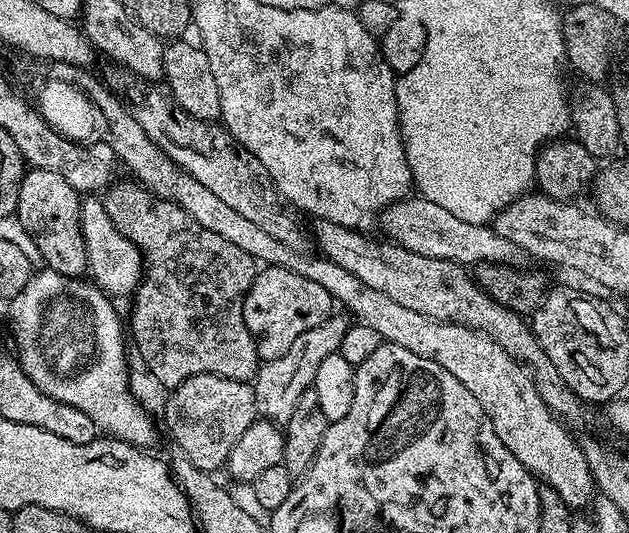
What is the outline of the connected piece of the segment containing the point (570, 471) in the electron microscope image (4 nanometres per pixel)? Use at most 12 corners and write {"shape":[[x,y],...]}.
{"shape":[[103,86],[98,140],[148,193],[256,262],[329,291],[358,324],[449,371],[501,443],[572,510],[596,487],[530,373],[217,199]]}

